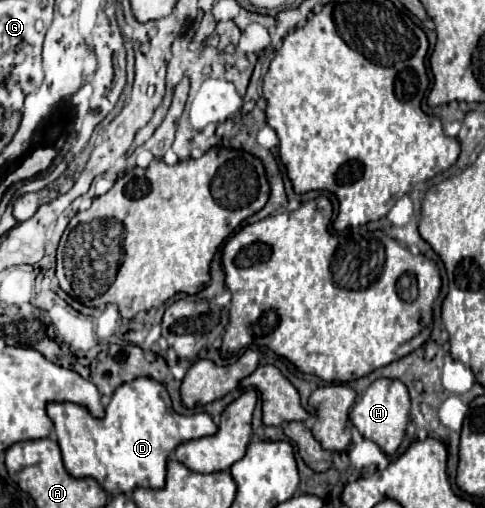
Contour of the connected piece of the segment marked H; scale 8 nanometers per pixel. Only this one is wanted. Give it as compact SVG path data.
M379 378L375 380L367 392L353 404L351 414L349 414L353 426L361 432L361 436L373 440L385 454L395 454L399 448L407 424L409 424L409 394L407 386L401 380L387 380Z

